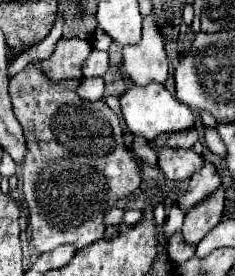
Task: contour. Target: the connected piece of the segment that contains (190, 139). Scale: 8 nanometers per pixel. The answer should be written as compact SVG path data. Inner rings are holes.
M191 127L191 131L177 131L177 133L167 133L167 135L159 135L155 139L157 147L183 147L189 149L191 145L195 145L199 141L199 133L195 127Z

